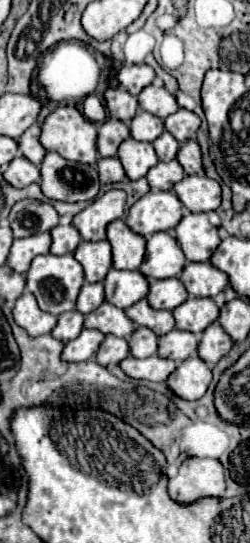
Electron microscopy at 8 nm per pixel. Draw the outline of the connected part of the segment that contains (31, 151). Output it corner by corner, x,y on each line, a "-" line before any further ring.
34,123
28,131
24,131
24,135
18,139
18,145
26,159
30,159
34,165
40,165
46,155
44,147
40,143
40,123

